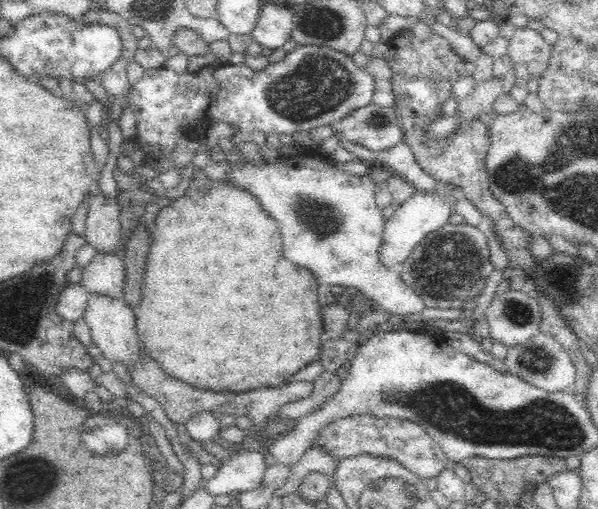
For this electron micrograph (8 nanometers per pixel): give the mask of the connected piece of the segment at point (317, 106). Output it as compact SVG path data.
M297 44L281 61L269 63L265 68L255 72L241 64L219 62L204 65L195 73L186 71L179 74L165 65L145 69L141 79L128 89L128 101L129 108L136 118L135 127L138 132L135 140L146 154L152 151L174 153L177 139L180 139L180 131L190 132L188 127L192 121L197 123L202 119L208 119L210 123L222 121L236 125L238 131L228 144L247 153L250 152L255 131L279 135L295 135L302 131L310 133L314 128L329 126L348 117L352 111L372 104L377 81L367 68L360 66L352 57L340 50L328 46Z

